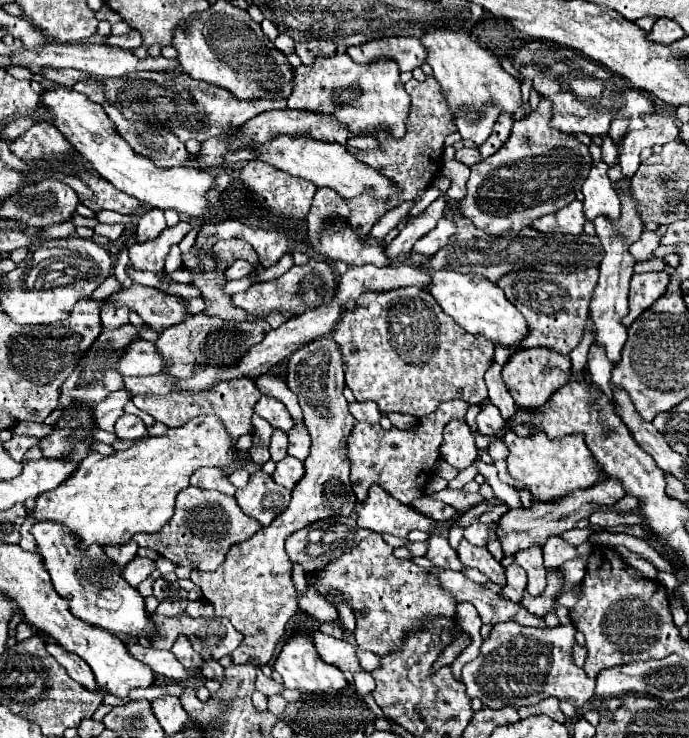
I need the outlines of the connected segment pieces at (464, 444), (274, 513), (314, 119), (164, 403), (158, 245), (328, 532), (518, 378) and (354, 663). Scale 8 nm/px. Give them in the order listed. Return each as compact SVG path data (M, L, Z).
M450 421L444 429L444 441L440 445L440 457L458 471L470 467L478 457L474 435L466 421Z
M262 469L254 471L248 485L238 489L234 497L244 513L256 519L262 527L270 525L290 503L290 491L274 483L274 479Z
M284 109L284 111L266 111L266 113L260 113L258 117L246 121L242 125L242 131L240 131L240 137L238 141L244 141L244 143L264 143L268 137L272 135L312 135L316 139L326 139L326 141L336 141L340 145L346 147L346 149L356 155L359 149L351 148L346 145L348 135L350 131L346 129L346 125L342 125L340 121L334 121L334 117L326 117L322 113L306 113L304 109L296 109L296 111L290 111L290 109Z
M234 379L234 381L226 381L226 383L218 383L216 387L202 391L202 393L168 393L168 395L136 395L132 397L134 405L142 411L146 411L148 415L154 417L154 421L164 423L166 427L180 427L186 421L190 421L196 415L218 415L222 419L222 423L226 425L226 431L232 435L232 439L236 441L242 433L252 433L251 417L254 415L254 406L257 402L253 393L252 379Z
M180 221L176 227L164 229L162 235L158 235L152 241L146 241L142 245L132 245L128 249L128 253L130 253L130 269L160 273L164 269L164 259L168 255L168 249L172 245L180 243L190 229L192 229L192 223Z
M354 517L322 519L322 521L312 523L310 527L304 527L304 529L300 529L300 531L292 533L292 535L286 539L286 551L288 551L290 561L300 563L300 565L304 567L304 571L310 573L310 571L322 569L324 565L328 565L330 561L334 561L334 559L340 557L342 553L354 549L354 545L358 545L358 541L364 539L364 537L368 537L370 533L372 533L372 531L360 529Z
M534 347L534 349L514 351L502 369L502 377L520 409L536 409L544 405L554 391L558 391L562 385L570 381L570 375L572 375L570 371L572 371L570 357L562 357L552 349Z
M312 629L312 641L318 649L318 655L330 663L330 665L336 665L340 671L350 671L350 673L358 673L358 671L364 671L358 663L358 657L356 657L356 647L346 641L346 639L334 639L334 637L328 637L324 633L320 633L318 629Z

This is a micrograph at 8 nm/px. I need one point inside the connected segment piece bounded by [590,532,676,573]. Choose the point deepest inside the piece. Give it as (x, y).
(634, 544)

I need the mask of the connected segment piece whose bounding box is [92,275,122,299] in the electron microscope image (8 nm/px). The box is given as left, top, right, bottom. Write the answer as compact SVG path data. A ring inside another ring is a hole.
M110 275L110 277L92 293L92 297L96 297L96 299L106 299L106 297L110 297L112 293L116 293L116 291L120 291L120 289L122 289L120 281L118 281L114 275Z

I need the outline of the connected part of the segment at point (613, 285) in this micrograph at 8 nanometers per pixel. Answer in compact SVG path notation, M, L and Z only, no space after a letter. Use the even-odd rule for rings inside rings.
M630 185L618 189L620 203L622 203L622 217L618 221L606 221L606 217L596 217L594 227L596 235L602 241L602 247L606 251L602 263L600 263L600 281L594 289L592 301L590 301L590 315L596 325L596 343L604 345L608 359L612 363L620 361L620 351L626 343L626 327L622 325L622 317L628 313L628 291L630 291L630 279L634 275L634 257L630 255L628 247L638 241L638 237L644 231L644 223L638 213L638 205L634 205Z

